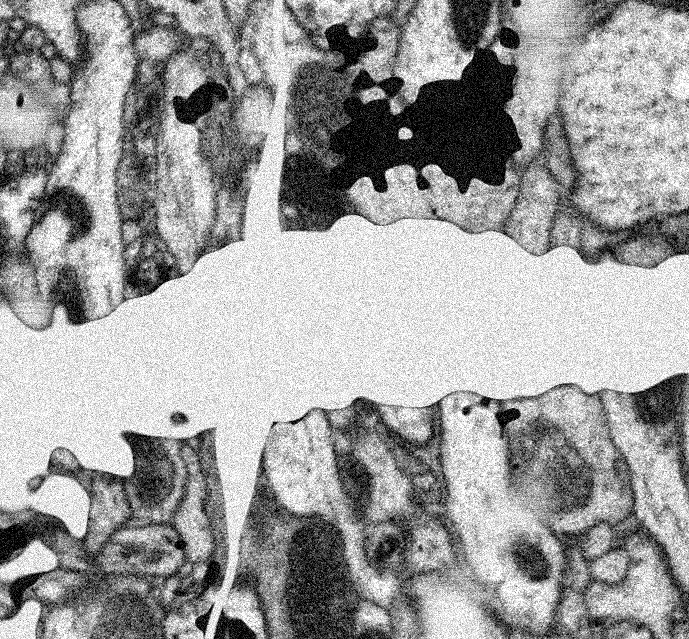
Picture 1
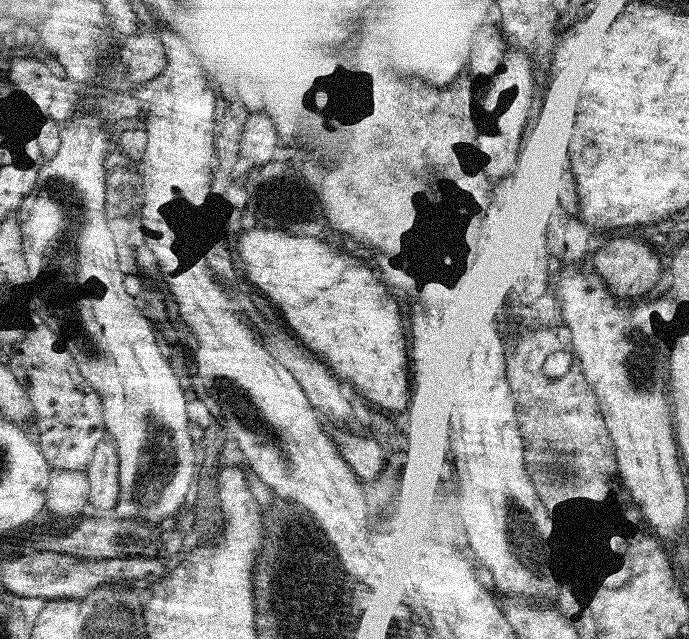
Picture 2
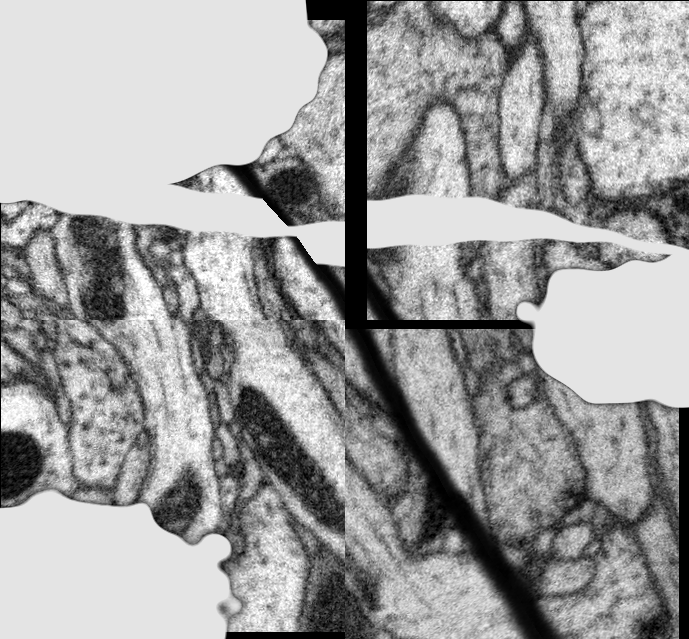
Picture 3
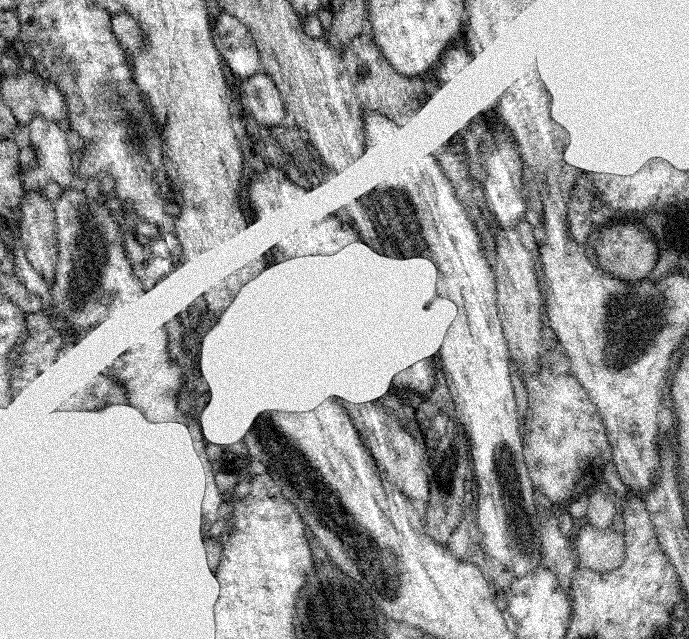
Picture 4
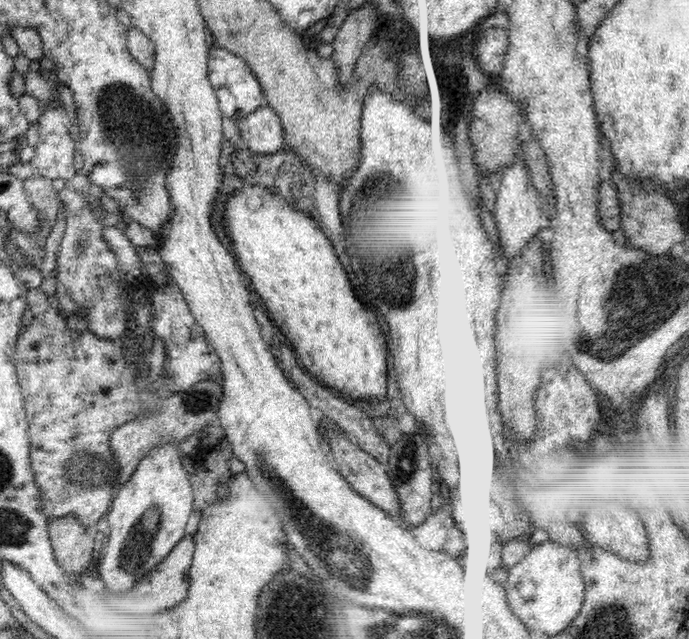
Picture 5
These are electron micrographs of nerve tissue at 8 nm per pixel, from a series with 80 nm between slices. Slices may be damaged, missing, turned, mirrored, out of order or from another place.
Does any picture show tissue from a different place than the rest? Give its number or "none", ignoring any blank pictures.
none

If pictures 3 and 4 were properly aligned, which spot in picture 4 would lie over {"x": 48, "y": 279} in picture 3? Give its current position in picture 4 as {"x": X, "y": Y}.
{"x": 38, "y": 266}

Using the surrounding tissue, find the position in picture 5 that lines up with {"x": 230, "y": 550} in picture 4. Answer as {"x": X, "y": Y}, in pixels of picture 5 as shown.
{"x": 197, "y": 552}

